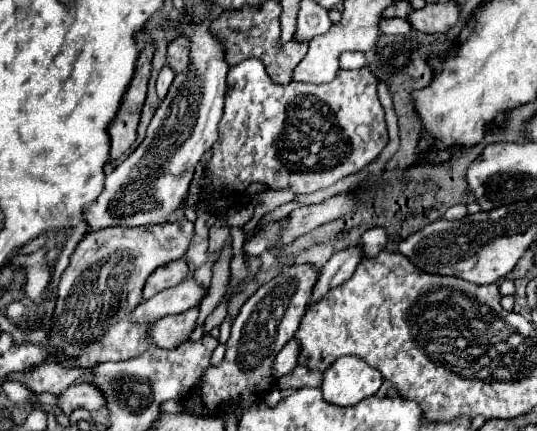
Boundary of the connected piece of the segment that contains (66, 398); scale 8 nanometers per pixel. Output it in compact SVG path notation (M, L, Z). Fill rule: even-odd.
M79 383L79 385L71 385L67 387L67 391L63 391L61 395L57 395L59 399L59 409L65 415L71 415L75 409L85 409L85 411L95 411L99 407L105 407L105 399L101 395L101 391L89 383Z

